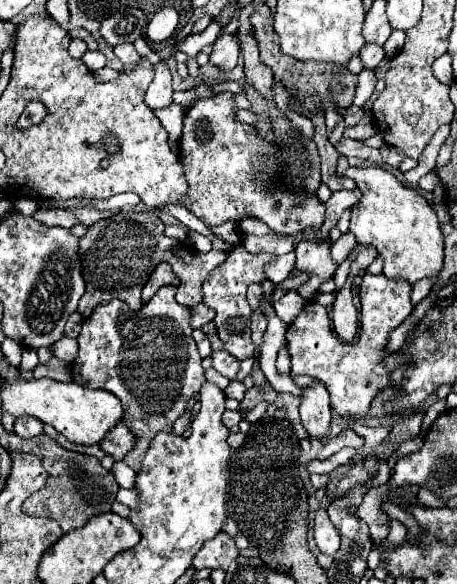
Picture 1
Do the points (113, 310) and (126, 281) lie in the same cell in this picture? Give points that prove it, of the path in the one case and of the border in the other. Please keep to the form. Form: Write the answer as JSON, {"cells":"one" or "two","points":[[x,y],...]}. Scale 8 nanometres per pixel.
{"cells":"two","points":[[83,318],[89,317],[96,308],[96,305],[108,303],[112,299],[125,301],[130,306],[130,309],[134,311],[140,309],[143,302]]}

